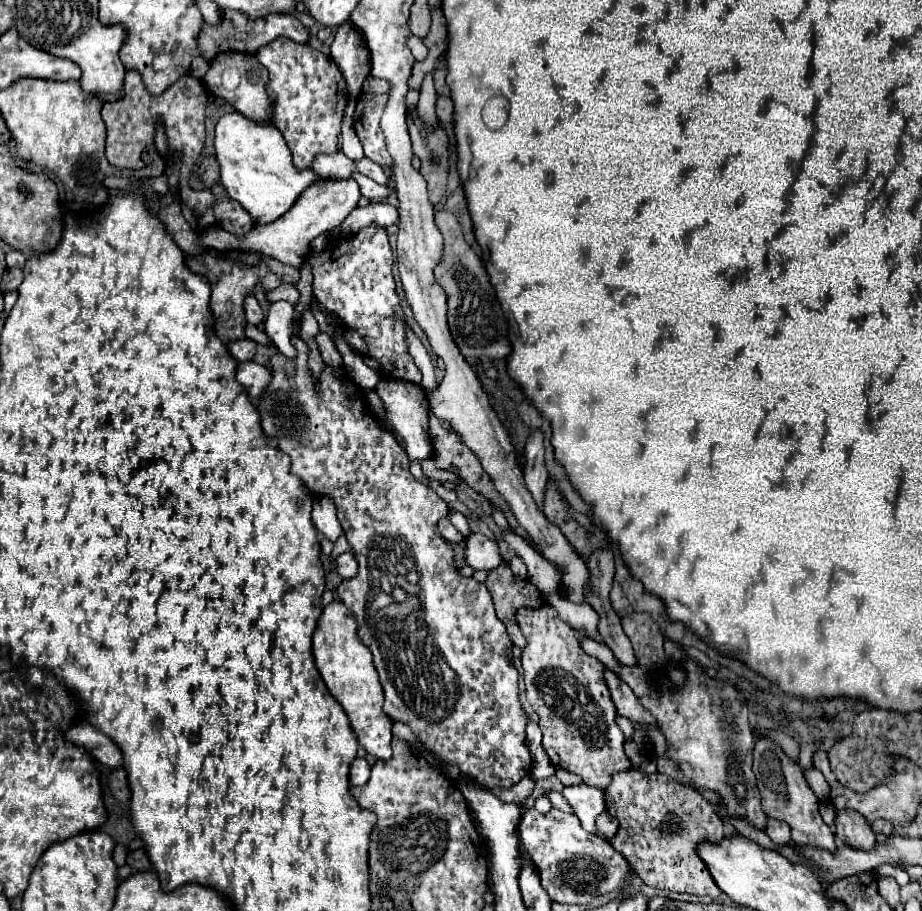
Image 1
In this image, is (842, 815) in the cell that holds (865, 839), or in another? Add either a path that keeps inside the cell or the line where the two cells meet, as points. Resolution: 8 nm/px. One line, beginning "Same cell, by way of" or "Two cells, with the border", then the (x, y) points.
Same cell, by way of (852, 835)

